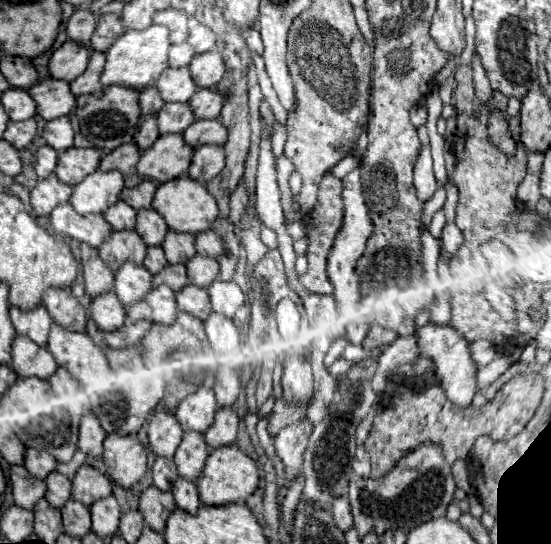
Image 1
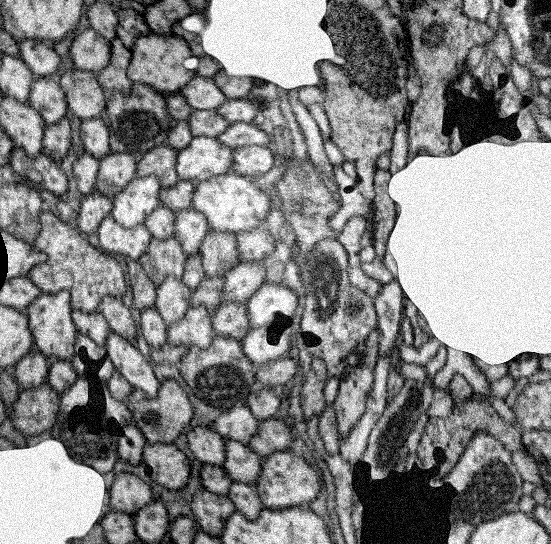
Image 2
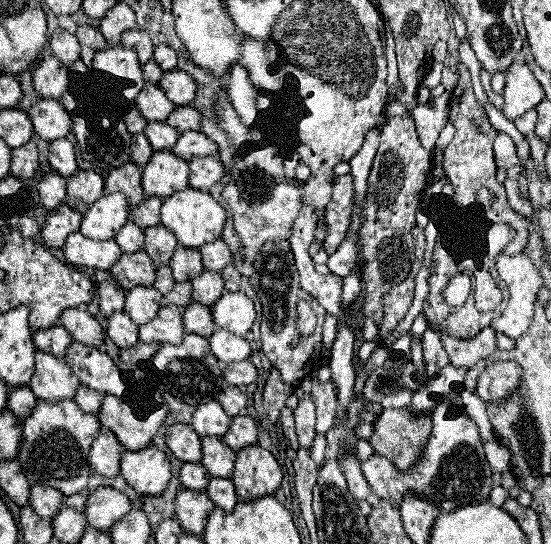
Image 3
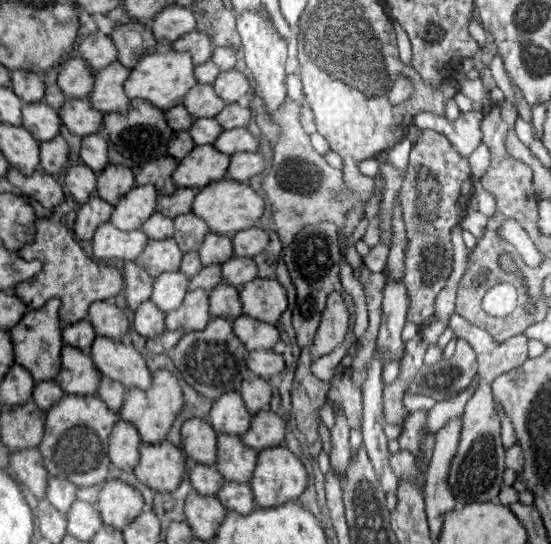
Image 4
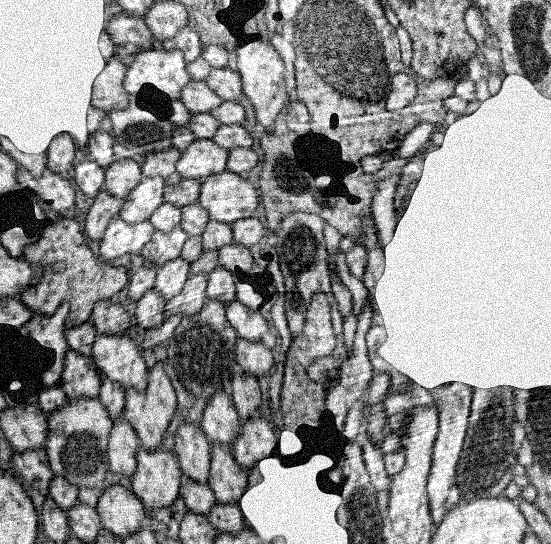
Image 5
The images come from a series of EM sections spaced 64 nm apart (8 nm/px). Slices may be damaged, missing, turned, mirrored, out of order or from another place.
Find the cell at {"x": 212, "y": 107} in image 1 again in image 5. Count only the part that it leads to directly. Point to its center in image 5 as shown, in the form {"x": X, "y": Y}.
{"x": 231, "y": 113}

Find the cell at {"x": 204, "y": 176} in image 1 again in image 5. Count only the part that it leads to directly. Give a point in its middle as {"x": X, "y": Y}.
{"x": 241, "y": 160}

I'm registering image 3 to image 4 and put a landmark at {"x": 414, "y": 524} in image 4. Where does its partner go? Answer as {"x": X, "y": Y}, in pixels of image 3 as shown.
{"x": 389, "y": 525}

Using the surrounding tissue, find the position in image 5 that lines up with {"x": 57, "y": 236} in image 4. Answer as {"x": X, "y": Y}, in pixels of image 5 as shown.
{"x": 68, "y": 239}

